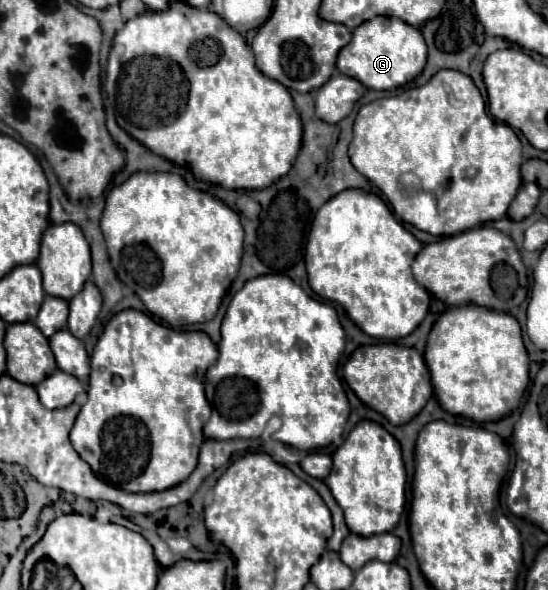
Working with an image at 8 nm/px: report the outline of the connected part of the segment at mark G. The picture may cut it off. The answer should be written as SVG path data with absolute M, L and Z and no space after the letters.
M377 16L353 30L353 40L339 52L337 70L357 78L371 90L393 90L415 80L427 62L427 44L421 32L397 18Z

